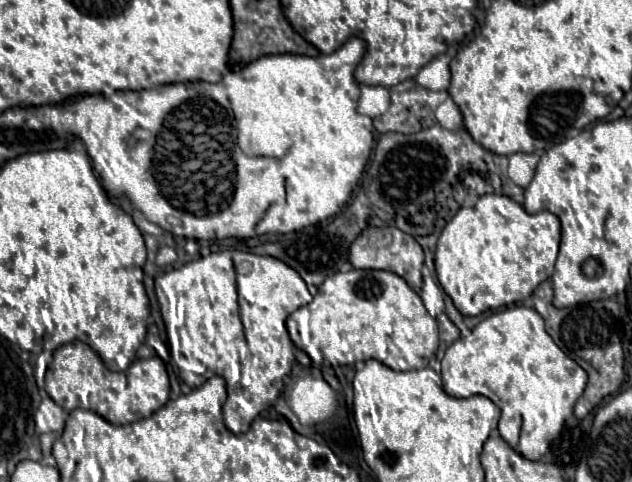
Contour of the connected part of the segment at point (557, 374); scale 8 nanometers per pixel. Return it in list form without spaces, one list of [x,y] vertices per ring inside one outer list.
[[[513,306],[493,312],[479,322],[468,337],[453,342],[441,360],[441,378],[443,390],[453,398],[483,394],[493,400],[501,410],[499,432],[503,440],[529,460],[539,460],[549,450],[551,442],[561,434],[567,416],[573,414],[573,406],[587,384],[585,370],[553,342],[553,338],[545,332],[539,312],[527,306]]]

